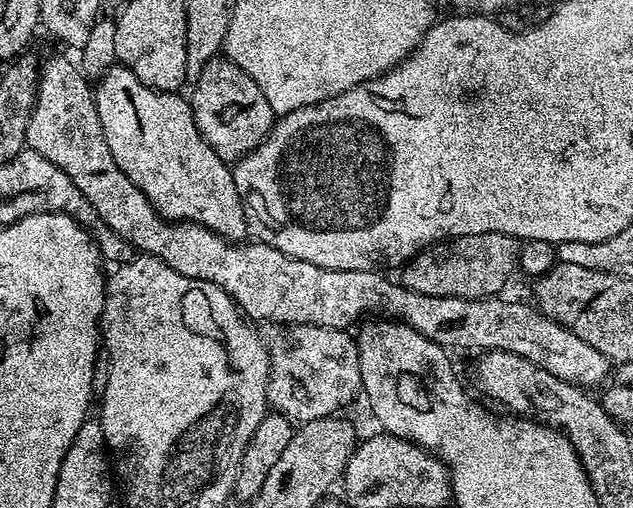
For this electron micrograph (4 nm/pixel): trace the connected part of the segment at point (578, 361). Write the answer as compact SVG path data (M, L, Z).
M51 58L47 63L42 63L39 90L35 93L35 107L27 125L27 146L36 150L41 156L45 156L49 164L57 164L57 168L61 168L61 172L65 172L65 176L69 176L69 180L73 180L73 184L81 188L85 200L89 200L102 225L108 226L114 234L124 238L136 251L159 258L165 264L169 264L169 268L181 272L181 276L217 284L234 300L240 311L256 323L280 326L309 324L317 328L347 330L350 322L358 323L368 316L382 315L379 313L384 310L387 313L384 315L388 319L414 330L420 339L435 342L440 348L456 346L459 350L475 350L474 352L508 350L517 356L525 356L525 360L533 364L544 366L553 376L580 388L592 388L591 386L599 388L608 381L609 359L601 352L597 352L593 344L585 344L581 336L573 336L573 332L569 332L553 319L546 318L534 305L506 302L503 296L494 298L425 296L421 292L413 292L405 288L398 281L390 282L389 279L382 278L379 270L321 268L317 264L309 264L309 260L297 260L258 240L236 244L217 236L215 232L196 222L164 220L153 208L145 192L141 192L141 188L137 188L137 184L133 184L133 180L129 180L125 172L121 172L117 160L113 160L109 152L109 144L105 140L105 132L101 128L101 120L97 116L92 83L82 69L76 63L74 66L67 58Z

